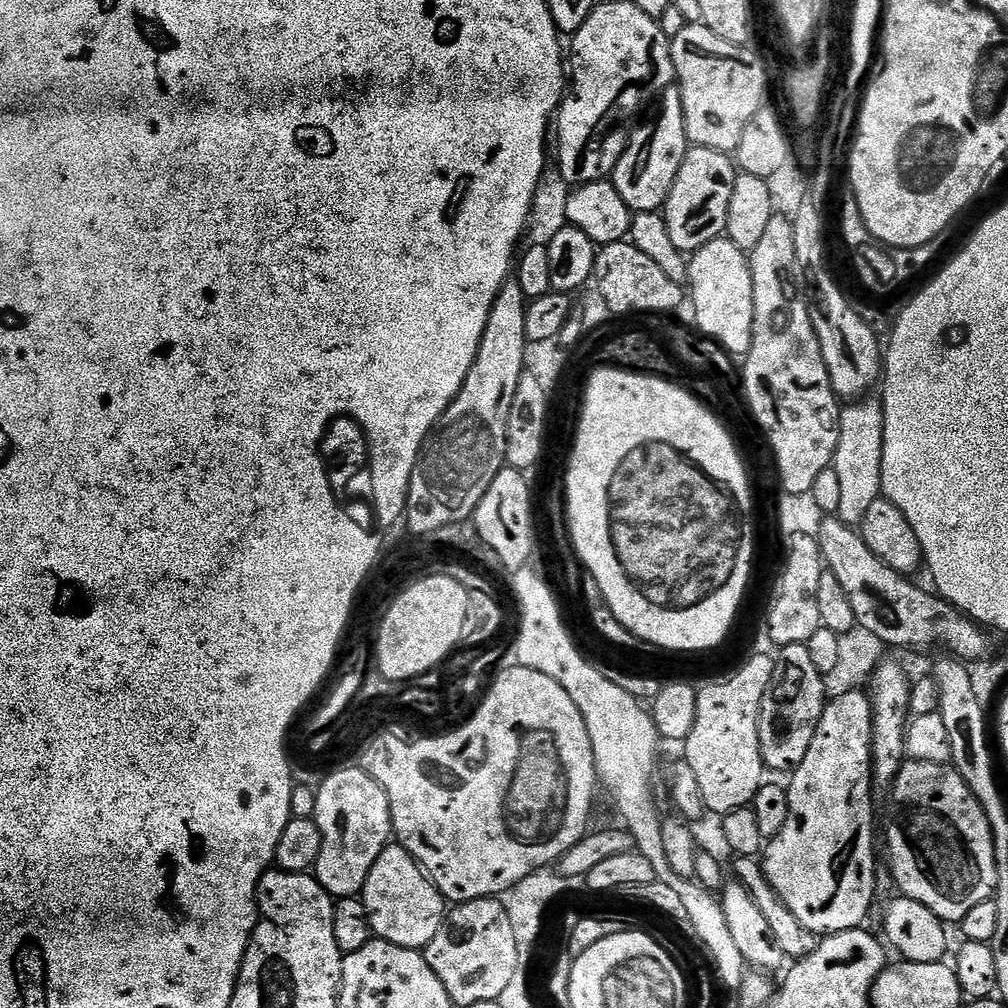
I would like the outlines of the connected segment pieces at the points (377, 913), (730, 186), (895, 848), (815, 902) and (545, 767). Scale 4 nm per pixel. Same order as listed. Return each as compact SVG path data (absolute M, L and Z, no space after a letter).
M399 842L389 843L370 870L362 893L364 909L379 939L403 948L423 950L446 915L446 901L423 868Z
M689 147L662 209L666 230L670 230L670 238L680 252L691 254L711 240L719 240L725 235L730 214L730 194L734 194L737 175L737 165L729 153Z
M905 759L904 764L898 770L896 780L890 789L892 801L888 804L888 860L892 863L892 876L896 879L896 884L900 887L899 891L905 896L909 896L914 902L922 902L926 910L930 910L936 917L945 922L958 922L978 906L978 902L993 899L996 890L996 859L994 858L994 842L992 841L992 831L990 822L970 786L962 778L951 763L939 764L938 762L926 762L925 760Z
M854 690L829 701L805 758L787 781L788 813L777 836L767 841L762 867L768 885L806 930L821 937L861 927L876 894L876 842L872 830L872 703L869 695Z
M520 724L520 728L516 728L516 756L512 756L512 776L508 776L508 788L504 788L504 796L500 796L500 828L504 828L504 836L508 836L512 844L520 844L520 848L544 848L544 844L552 844L552 840L564 832L564 820L568 820L568 796L572 796L572 780L568 780L568 764L564 764L564 756L560 756L560 744L556 744L556 736L552 736L548 728Z

